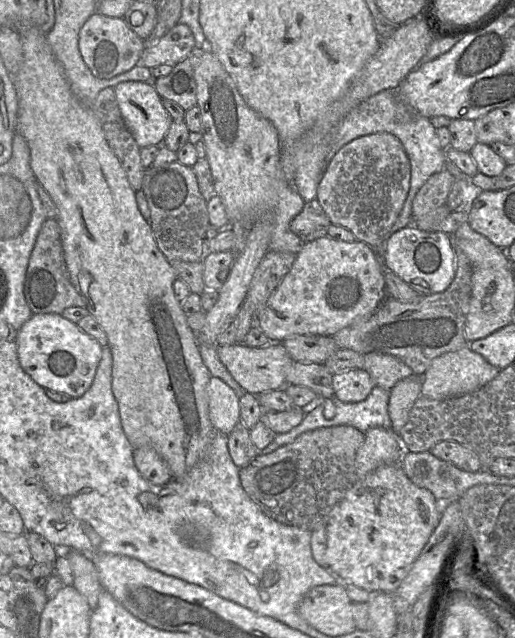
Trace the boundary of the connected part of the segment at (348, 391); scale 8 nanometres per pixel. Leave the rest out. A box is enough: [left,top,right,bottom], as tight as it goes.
[333,368,376,402]

